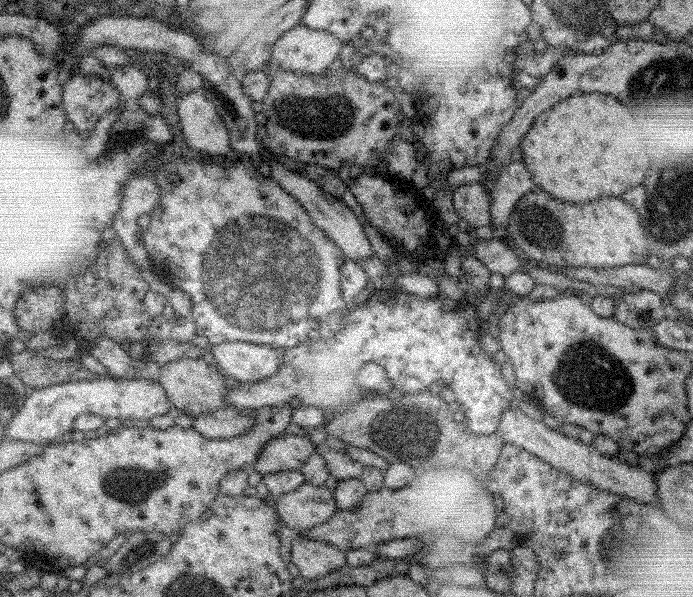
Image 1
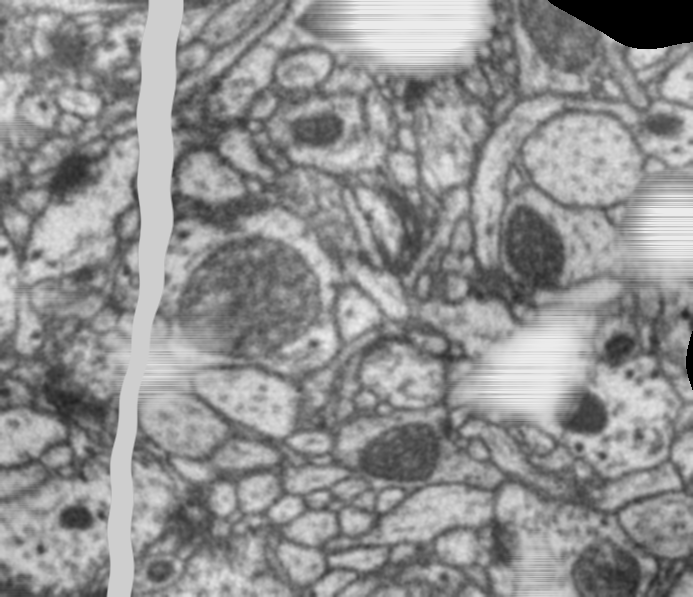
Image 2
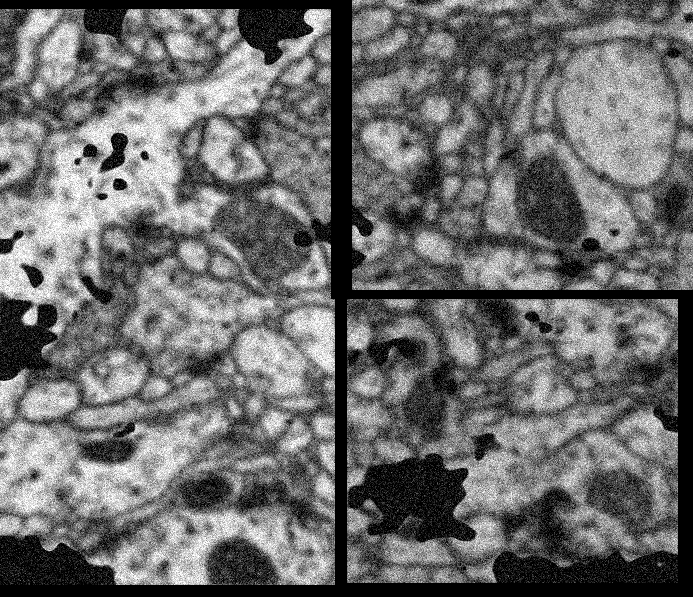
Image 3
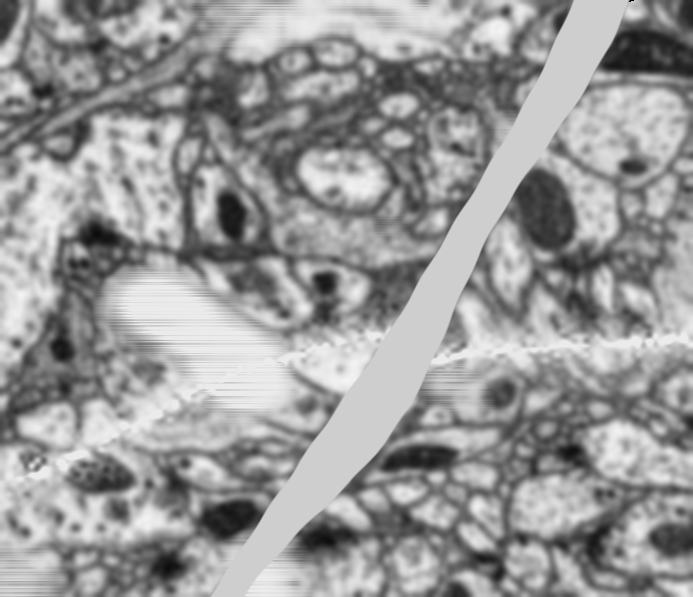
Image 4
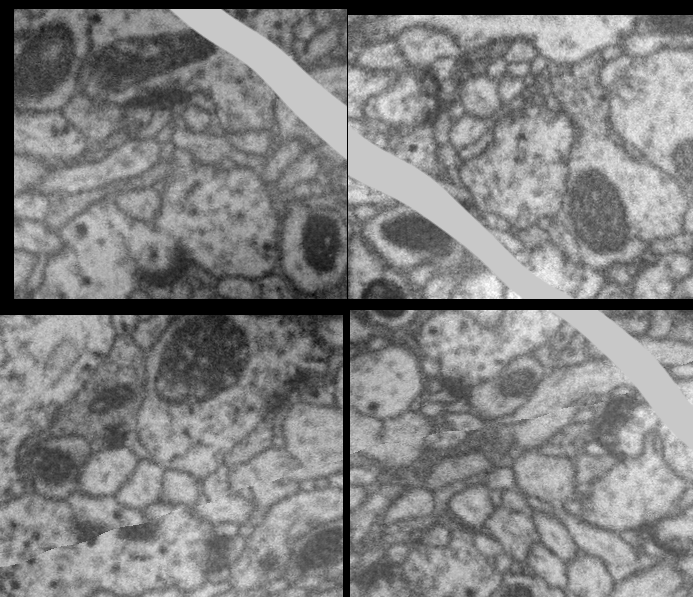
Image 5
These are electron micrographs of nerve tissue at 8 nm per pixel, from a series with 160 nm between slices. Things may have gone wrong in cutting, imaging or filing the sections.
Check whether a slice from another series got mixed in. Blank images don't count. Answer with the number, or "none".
none

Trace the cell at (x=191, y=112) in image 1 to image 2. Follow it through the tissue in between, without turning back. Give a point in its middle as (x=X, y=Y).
(x=204, y=178)

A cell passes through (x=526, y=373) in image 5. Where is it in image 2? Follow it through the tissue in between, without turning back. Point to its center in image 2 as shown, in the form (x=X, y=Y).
(x=404, y=450)

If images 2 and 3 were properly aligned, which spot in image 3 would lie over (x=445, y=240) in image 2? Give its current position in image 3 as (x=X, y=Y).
(x=470, y=181)

